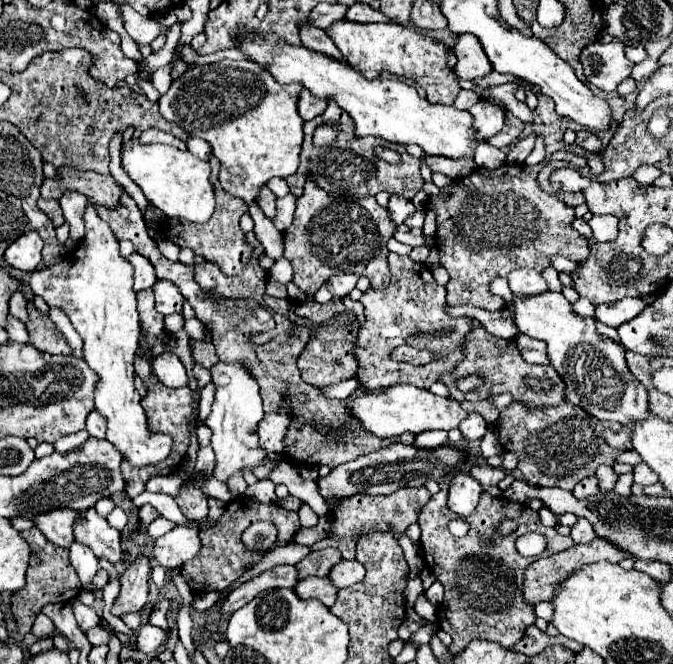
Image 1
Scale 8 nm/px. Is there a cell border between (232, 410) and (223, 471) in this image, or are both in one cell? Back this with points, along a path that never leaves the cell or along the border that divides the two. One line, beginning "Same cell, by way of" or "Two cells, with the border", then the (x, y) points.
Same cell, by way of (227, 441)

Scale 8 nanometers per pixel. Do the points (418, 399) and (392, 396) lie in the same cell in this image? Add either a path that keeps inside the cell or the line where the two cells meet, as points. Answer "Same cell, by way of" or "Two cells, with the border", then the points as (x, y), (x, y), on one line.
Same cell, by way of (405, 398)

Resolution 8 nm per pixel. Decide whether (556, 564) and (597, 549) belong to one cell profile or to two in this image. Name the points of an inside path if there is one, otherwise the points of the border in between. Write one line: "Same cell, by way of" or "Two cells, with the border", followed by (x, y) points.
Same cell, by way of (577, 554)

